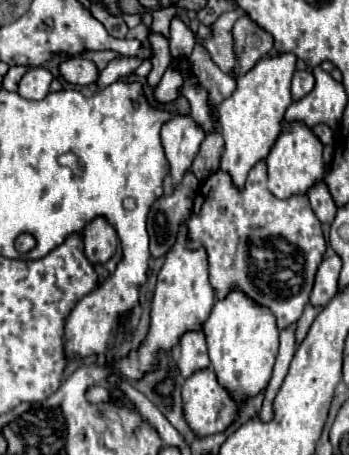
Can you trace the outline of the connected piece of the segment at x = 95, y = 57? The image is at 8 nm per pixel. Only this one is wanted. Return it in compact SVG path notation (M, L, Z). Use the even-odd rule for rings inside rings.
M104 50L104 52L86 52L84 56L86 56L88 60L92 60L92 62L96 64L96 68L98 68L98 70L104 70L104 68L106 68L106 64L108 64L110 60L118 58L120 54L110 52L110 50Z

